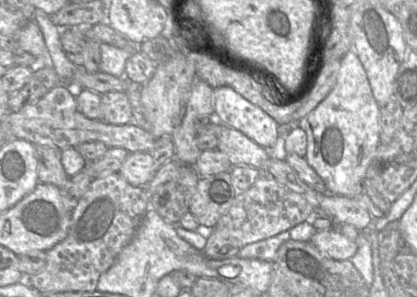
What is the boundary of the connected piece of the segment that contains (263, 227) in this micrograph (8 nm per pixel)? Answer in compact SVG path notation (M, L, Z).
M260 177L245 192L237 194L229 210L218 220L215 229L228 230L239 247L273 237L306 221L314 211L307 200L274 179Z

